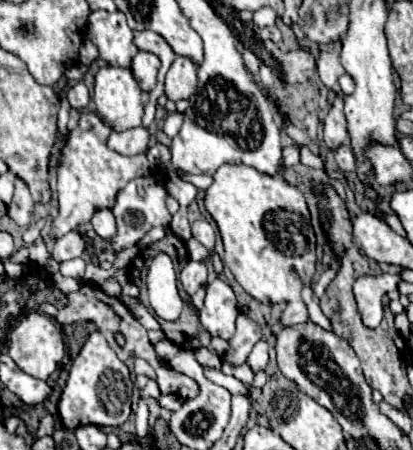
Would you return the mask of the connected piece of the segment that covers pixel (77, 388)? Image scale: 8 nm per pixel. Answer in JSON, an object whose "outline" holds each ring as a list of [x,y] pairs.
{"outline":[[[94,331],[72,361],[72,369],[58,403],[62,423],[68,425],[68,429],[76,429],[80,425],[118,427],[130,417],[130,397],[132,381],[128,367],[116,357],[102,333]]]}

